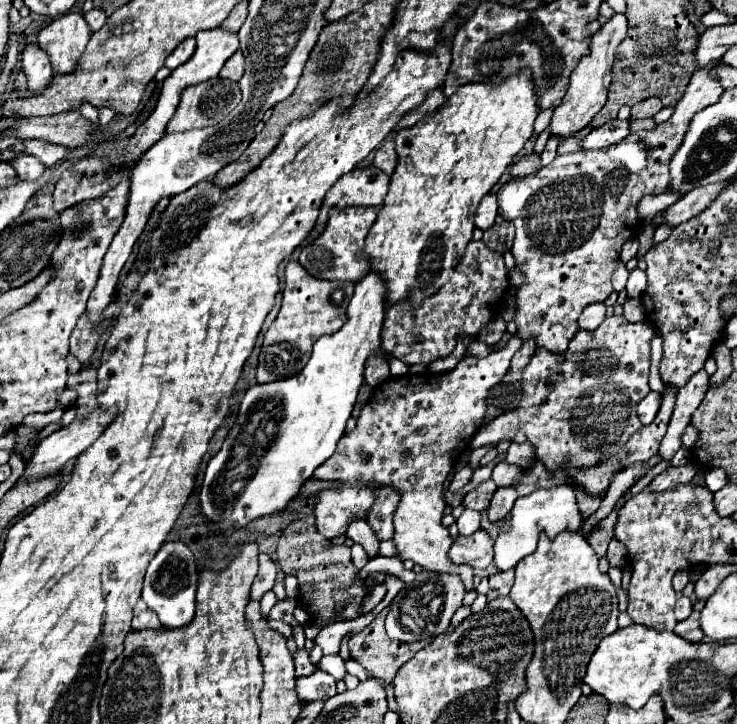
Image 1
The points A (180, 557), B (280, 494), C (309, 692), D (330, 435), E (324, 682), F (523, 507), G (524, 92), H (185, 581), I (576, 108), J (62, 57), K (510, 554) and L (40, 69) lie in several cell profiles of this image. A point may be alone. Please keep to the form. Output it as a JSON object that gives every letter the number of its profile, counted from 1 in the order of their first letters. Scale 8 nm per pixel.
{"A":1,"B":2,"C":3,"D":2,"E":3,"F":4,"G":5,"H":1,"I":6,"J":7,"K":4,"L":8}

